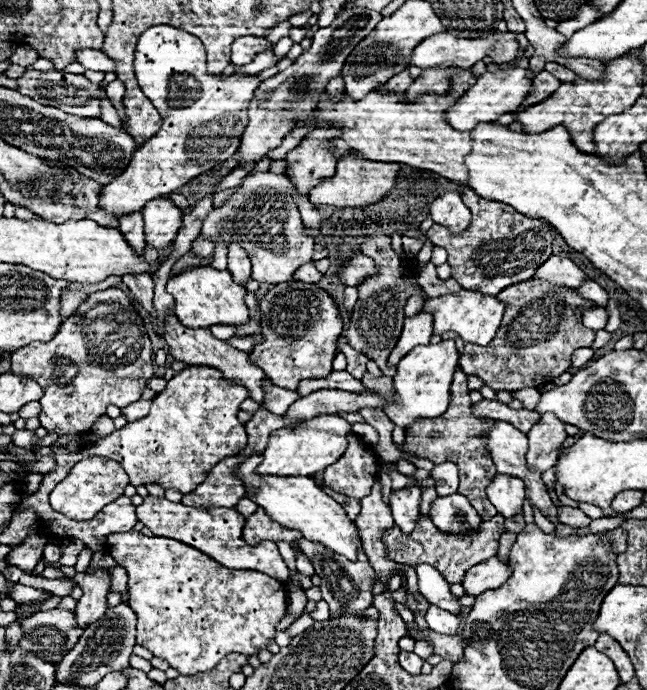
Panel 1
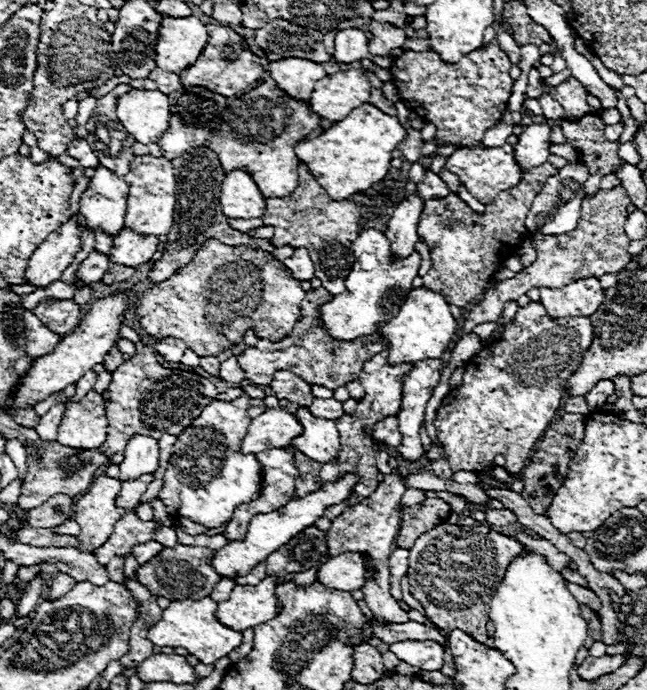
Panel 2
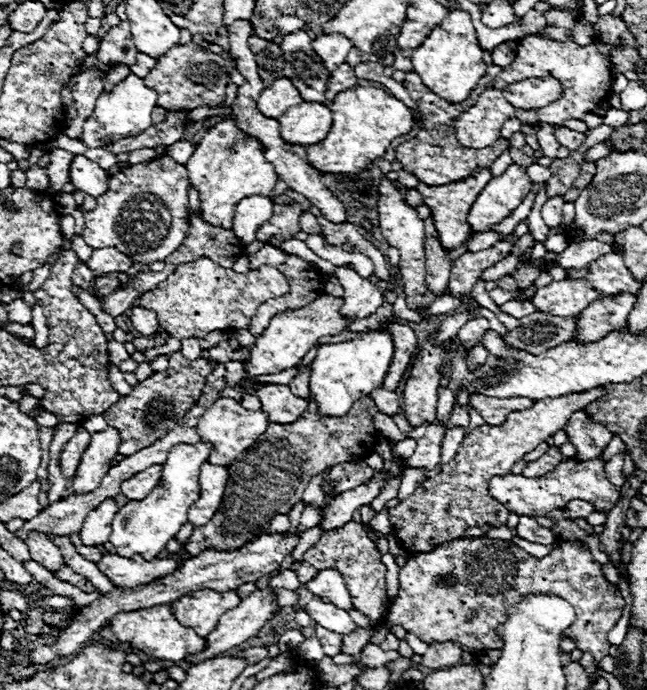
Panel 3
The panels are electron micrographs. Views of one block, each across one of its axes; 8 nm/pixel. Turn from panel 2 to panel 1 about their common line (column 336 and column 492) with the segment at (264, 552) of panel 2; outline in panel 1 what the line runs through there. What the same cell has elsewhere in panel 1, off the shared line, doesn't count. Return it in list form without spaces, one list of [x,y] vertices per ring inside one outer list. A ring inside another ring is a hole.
[[[496,472],[492,484],[488,484],[486,494],[488,494],[488,500],[496,506],[496,510],[504,518],[514,516],[526,498],[524,496],[524,482],[516,476],[500,474],[500,472]]]

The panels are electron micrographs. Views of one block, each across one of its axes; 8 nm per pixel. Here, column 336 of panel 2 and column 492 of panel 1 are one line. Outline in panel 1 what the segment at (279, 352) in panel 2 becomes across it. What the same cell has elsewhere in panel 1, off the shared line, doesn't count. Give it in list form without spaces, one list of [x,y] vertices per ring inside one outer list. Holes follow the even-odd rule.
[[[524,280],[520,284],[504,288],[504,292],[498,294],[498,300],[504,300],[508,304],[500,328],[526,328],[526,330],[498,330],[496,338],[488,346],[466,346],[460,356],[460,370],[464,370],[468,376],[482,378],[484,384],[494,390],[514,392],[520,388],[538,388],[540,384],[544,386],[554,378],[558,378],[560,374],[568,372],[570,356],[574,350],[590,348],[594,342],[596,330],[590,330],[582,324],[582,314],[588,308],[598,308],[598,304],[578,296],[574,288],[548,284],[546,280]],[[576,308],[580,308],[582,314],[576,314]]]

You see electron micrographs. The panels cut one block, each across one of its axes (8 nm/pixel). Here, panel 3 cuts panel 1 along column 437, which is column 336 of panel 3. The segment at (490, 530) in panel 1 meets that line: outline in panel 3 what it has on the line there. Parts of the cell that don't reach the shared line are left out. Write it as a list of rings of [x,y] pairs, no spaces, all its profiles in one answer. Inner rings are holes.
[[[350,520],[348,524],[322,534],[320,540],[304,552],[304,560],[310,566],[314,566],[316,570],[336,568],[338,572],[342,572],[346,586],[352,592],[354,608],[358,612],[366,614],[370,618],[370,622],[374,622],[374,626],[382,626],[386,622],[384,618],[388,616],[388,608],[392,602],[386,594],[386,568],[380,560],[380,552],[376,550],[372,540],[366,536],[360,522]]]

